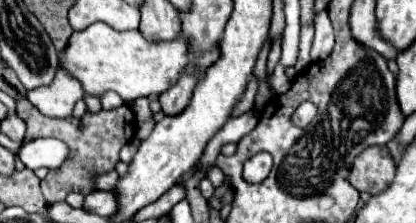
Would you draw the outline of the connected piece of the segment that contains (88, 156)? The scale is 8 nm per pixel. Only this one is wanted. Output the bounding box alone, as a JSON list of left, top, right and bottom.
[16,99,136,203]

